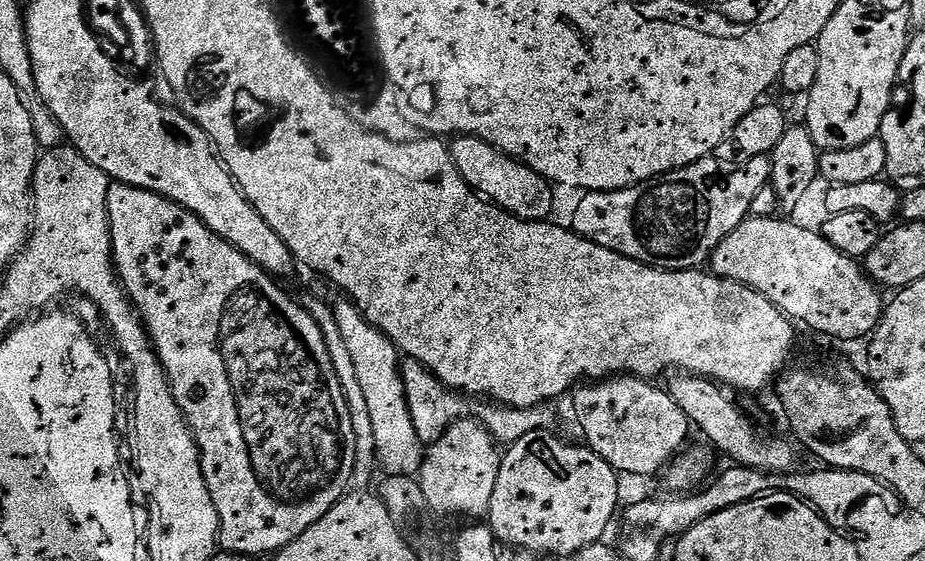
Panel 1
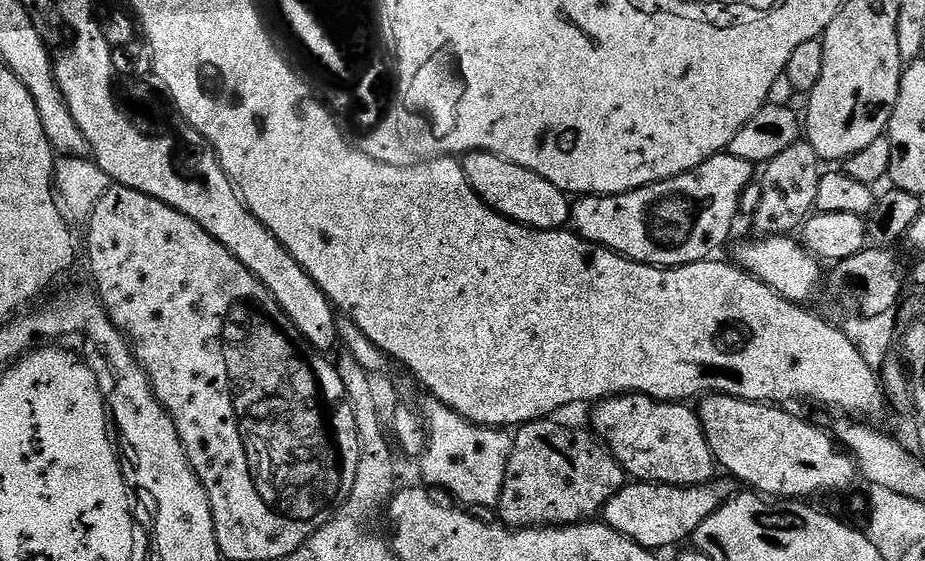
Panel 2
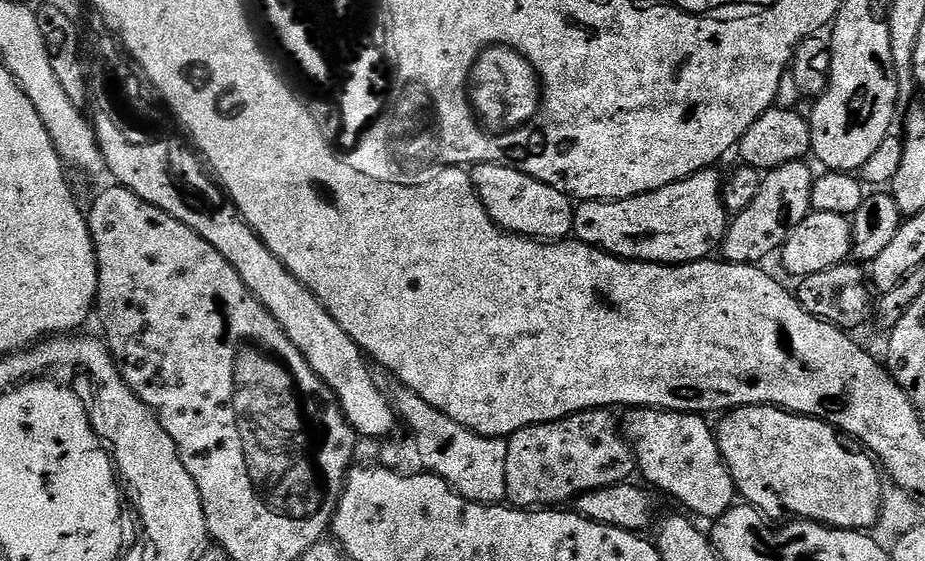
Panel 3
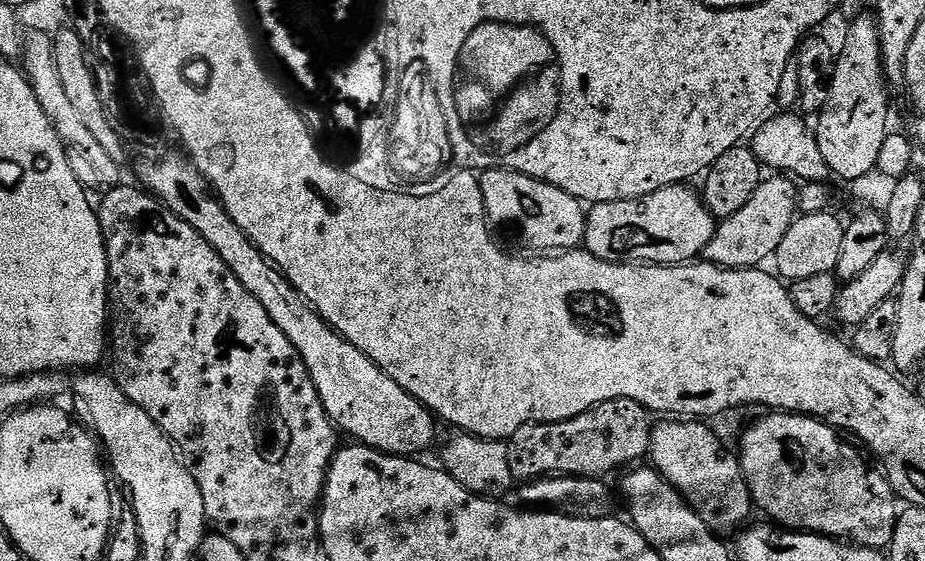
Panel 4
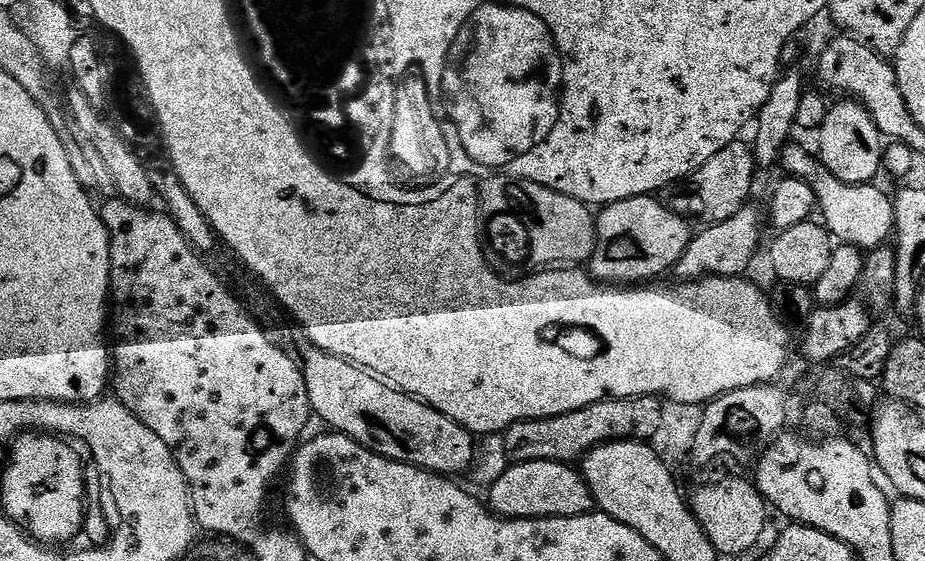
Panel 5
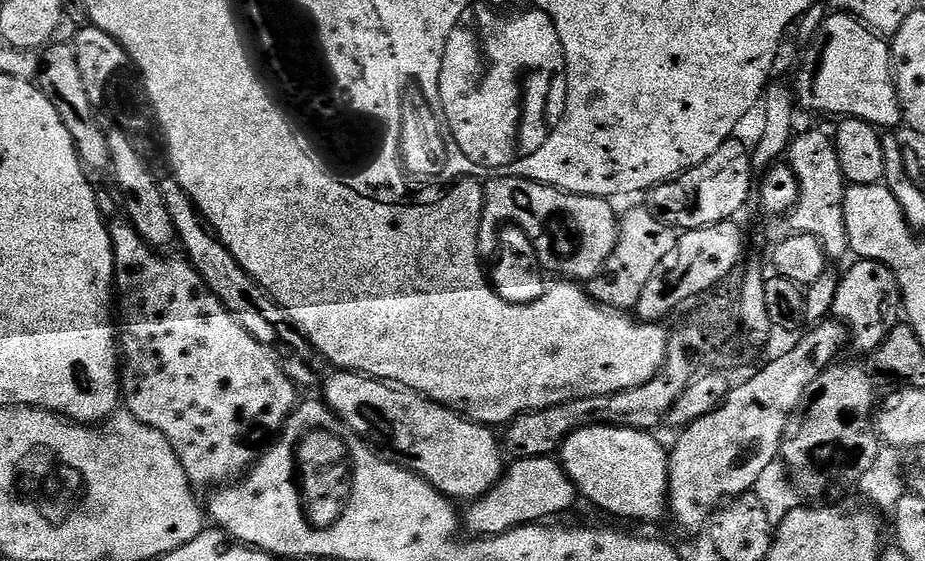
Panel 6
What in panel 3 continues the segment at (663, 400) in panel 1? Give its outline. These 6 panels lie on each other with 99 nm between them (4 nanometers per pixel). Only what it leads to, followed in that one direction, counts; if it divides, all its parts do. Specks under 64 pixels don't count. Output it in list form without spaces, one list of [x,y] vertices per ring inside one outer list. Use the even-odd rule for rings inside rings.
[[[630,408],[623,414],[625,416],[624,420],[622,416],[622,435],[632,445],[639,475],[644,475],[649,480],[647,483],[657,493],[660,491],[673,496],[678,503],[689,508],[687,511],[693,517],[705,516],[708,522],[714,522],[734,507],[738,493],[732,475],[720,453],[713,425],[708,425],[703,415],[695,412],[665,412],[663,408]]]

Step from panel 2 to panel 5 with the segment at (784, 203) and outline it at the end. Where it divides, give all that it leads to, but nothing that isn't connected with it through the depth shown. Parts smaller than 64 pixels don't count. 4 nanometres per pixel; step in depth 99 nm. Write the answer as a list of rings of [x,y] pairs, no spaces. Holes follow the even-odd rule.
[[[751,206],[737,210],[734,218],[705,227],[705,232],[697,231],[688,243],[674,269],[681,281],[698,280],[705,276],[738,276],[747,273],[748,263],[756,256],[760,244],[760,212]]]

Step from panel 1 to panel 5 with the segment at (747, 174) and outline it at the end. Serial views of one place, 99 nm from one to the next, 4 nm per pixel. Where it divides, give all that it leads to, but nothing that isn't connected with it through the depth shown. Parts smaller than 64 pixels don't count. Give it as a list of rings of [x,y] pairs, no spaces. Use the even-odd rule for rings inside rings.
[[[635,196],[622,202],[605,204],[596,216],[596,245],[590,257],[590,275],[593,280],[608,286],[636,286],[641,282],[655,281],[652,279],[662,275],[667,268],[668,271],[675,269],[693,235],[693,225],[685,217],[674,214],[652,196]]]

